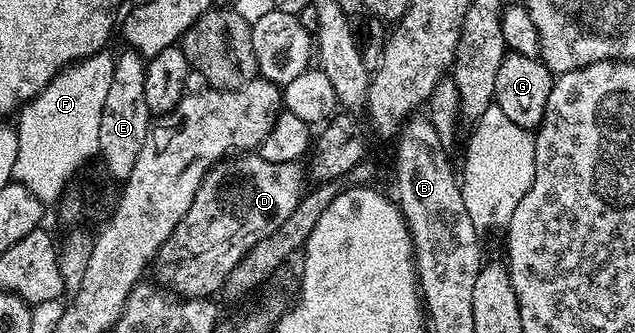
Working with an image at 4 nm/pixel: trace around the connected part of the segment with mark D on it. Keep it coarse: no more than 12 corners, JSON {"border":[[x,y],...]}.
{"border":[[209,168],[160,247],[159,283],[211,297],[306,191],[306,168]]}

